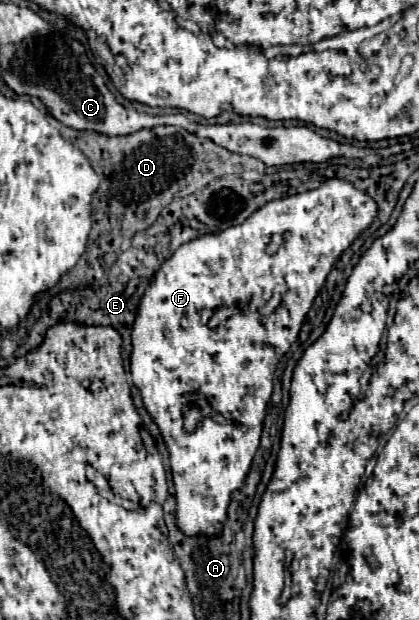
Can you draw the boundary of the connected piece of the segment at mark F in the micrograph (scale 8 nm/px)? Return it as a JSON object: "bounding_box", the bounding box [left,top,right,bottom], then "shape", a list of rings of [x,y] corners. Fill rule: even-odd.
{"bounding_box":[132,178,378,532],"shape":[[[334,178],[322,184],[322,188],[264,204],[244,224],[200,236],[180,246],[172,254],[172,258],[168,258],[154,274],[140,302],[132,330],[132,376],[142,394],[146,410],[160,426],[170,452],[178,504],[176,522],[182,532],[214,532],[214,528],[222,528],[230,496],[244,484],[244,478],[260,444],[276,364],[298,340],[302,322],[334,262],[372,224],[376,212],[378,206],[368,194],[356,190],[346,180]],[[274,232],[282,236],[282,246],[276,254],[266,254],[266,244],[270,242],[270,236]],[[276,290],[282,294],[282,306],[278,306],[272,316],[262,318],[260,308]],[[242,304],[248,306],[242,314],[226,318],[216,328],[208,328],[208,320],[218,306]],[[188,396],[208,400],[212,410],[224,416],[224,422],[220,424],[212,418],[204,418],[198,430],[188,432],[182,420],[184,412],[192,406],[194,400]]]}

